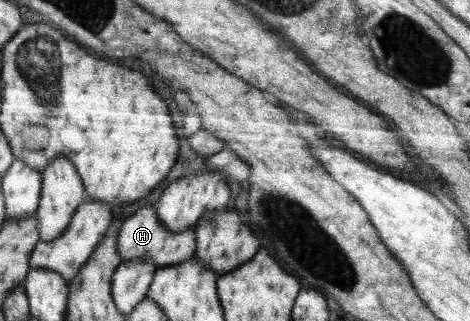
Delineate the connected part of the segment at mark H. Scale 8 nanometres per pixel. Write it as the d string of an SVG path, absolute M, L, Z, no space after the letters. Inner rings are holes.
M142 208L123 222L119 236L117 236L117 248L122 256L122 262L136 257L150 257L156 268L167 267L184 263L196 254L196 230L192 227L186 227L180 232L171 231L160 222L155 210Z

